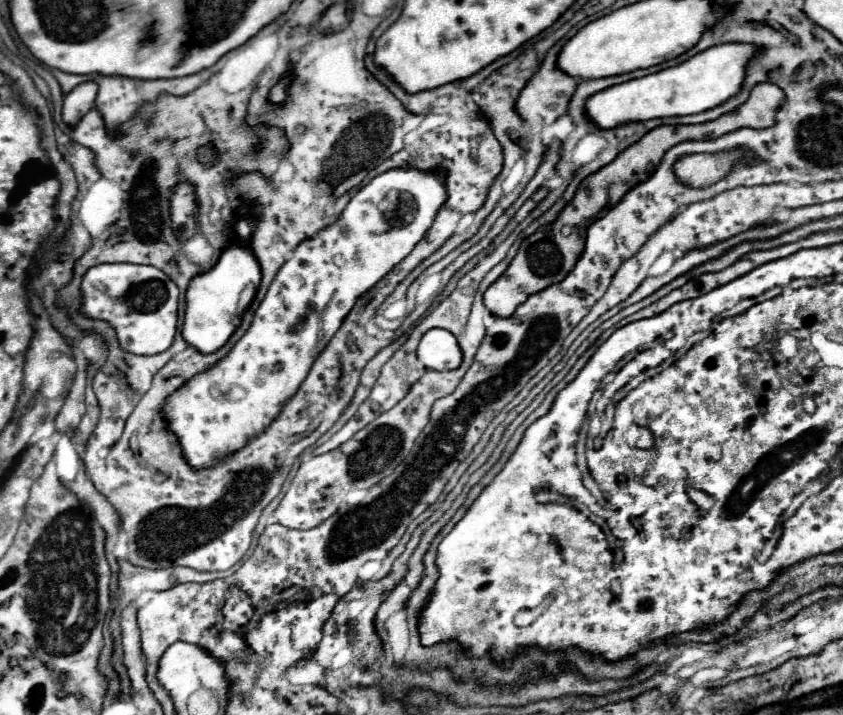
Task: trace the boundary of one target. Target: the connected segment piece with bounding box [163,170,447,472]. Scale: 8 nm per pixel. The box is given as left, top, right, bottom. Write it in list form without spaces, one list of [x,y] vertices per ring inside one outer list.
[[[389,170],[363,186],[351,198],[335,224],[297,246],[293,258],[281,266],[265,300],[257,308],[251,328],[235,342],[225,358],[189,378],[185,384],[181,384],[181,388],[169,394],[163,404],[167,430],[177,436],[181,456],[191,470],[197,472],[223,464],[269,428],[269,424],[281,414],[281,408],[291,400],[291,396],[297,394],[297,388],[303,384],[315,358],[335,336],[355,300],[373,288],[413,250],[413,246],[433,224],[433,218],[445,200],[447,192],[443,174],[427,174],[421,170]]]

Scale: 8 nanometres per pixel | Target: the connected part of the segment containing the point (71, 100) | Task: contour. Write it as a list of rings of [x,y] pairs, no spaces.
[[[83,82],[75,86],[67,96],[63,104],[63,122],[73,126],[77,124],[91,108],[93,100],[97,98],[97,84],[95,82]]]

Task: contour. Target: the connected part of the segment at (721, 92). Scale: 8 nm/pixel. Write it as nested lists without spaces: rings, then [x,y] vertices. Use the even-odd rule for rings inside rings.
[[[721,44],[707,48],[687,62],[597,92],[587,100],[585,114],[597,128],[613,130],[631,122],[643,122],[651,118],[705,112],[723,104],[739,92],[745,78],[745,66],[755,52],[757,48],[753,44]]]

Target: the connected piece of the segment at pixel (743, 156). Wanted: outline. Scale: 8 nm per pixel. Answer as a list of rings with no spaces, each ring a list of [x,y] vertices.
[[[733,148],[733,152],[681,156],[673,164],[673,172],[685,186],[711,186],[725,178],[737,160],[749,160],[749,164],[753,164],[753,156],[749,156],[745,148]]]

